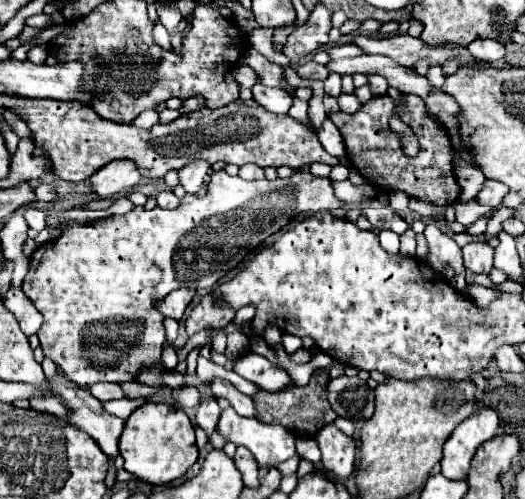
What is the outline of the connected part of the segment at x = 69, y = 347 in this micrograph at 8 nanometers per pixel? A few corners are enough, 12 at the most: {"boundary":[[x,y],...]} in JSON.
{"boundary":[[217,171],[173,211],[71,223],[23,281],[79,387],[133,381],[157,301],[217,285],[331,179]]}

